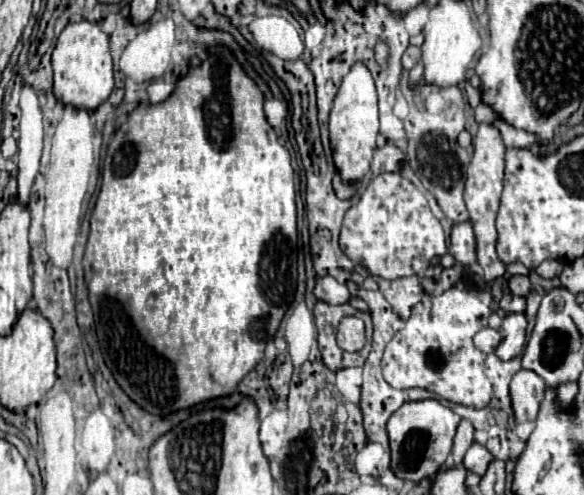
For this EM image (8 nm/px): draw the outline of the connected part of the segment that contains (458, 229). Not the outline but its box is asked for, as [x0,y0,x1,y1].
[449,222,475,266]

